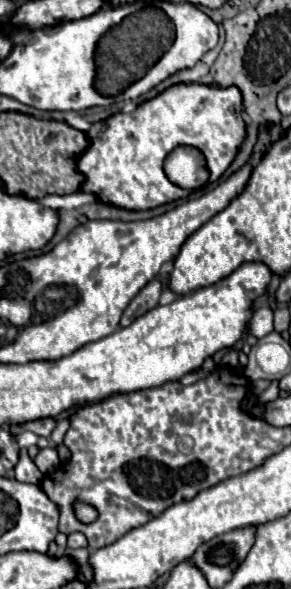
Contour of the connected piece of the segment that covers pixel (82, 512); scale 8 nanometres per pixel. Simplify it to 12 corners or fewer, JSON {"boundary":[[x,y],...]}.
{"boundary":[[82,502],[75,504],[75,514],[86,524],[96,520],[96,510]]}

